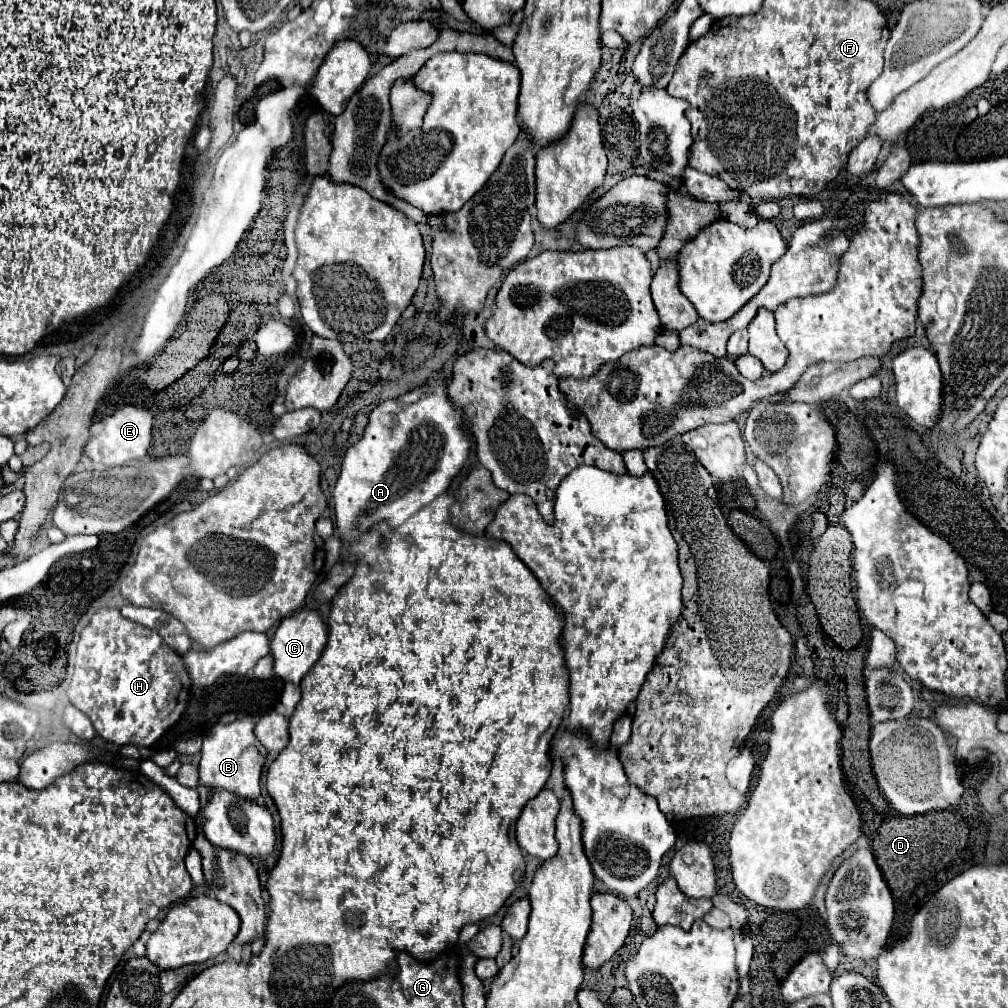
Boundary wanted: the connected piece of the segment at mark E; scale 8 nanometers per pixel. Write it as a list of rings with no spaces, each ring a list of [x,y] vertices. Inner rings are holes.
[[[126,405],[104,420],[104,430],[86,444],[84,454],[90,456],[94,462],[104,464],[104,466],[122,466],[124,462],[138,460],[150,448],[152,428],[153,417],[147,409]]]

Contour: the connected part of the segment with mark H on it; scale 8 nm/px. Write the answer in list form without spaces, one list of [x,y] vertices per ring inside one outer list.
[[[116,608],[98,610],[82,630],[72,684],[68,688],[70,702],[82,710],[98,736],[116,746],[152,746],[184,712],[190,692],[190,678],[180,654],[176,654],[156,630],[126,620]]]

